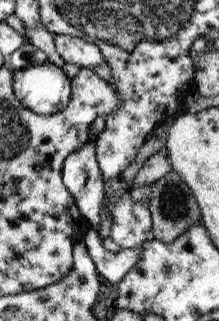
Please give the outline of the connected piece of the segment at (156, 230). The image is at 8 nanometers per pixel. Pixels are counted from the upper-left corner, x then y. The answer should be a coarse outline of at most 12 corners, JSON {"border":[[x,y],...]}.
{"border":[[172,168],[150,185],[154,239],[170,243],[202,220]]}

